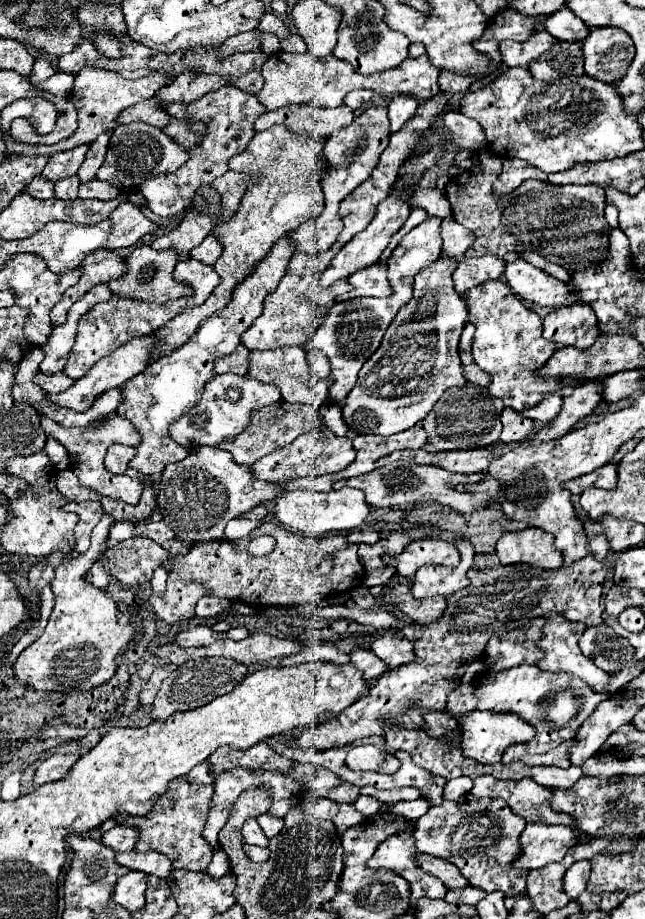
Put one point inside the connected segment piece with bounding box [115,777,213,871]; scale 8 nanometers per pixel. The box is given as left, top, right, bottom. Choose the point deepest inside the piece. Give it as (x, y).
(175, 828)

